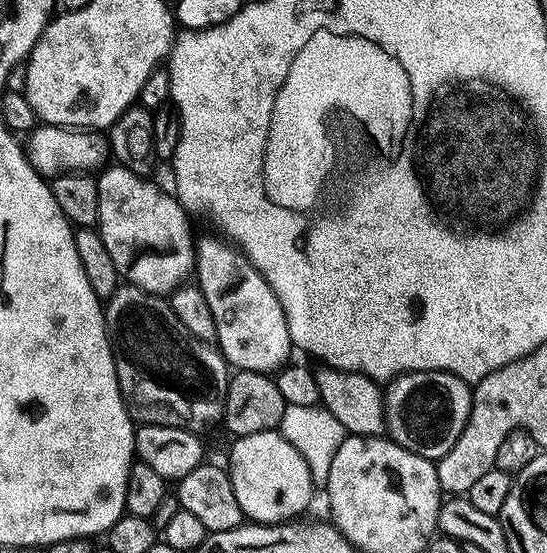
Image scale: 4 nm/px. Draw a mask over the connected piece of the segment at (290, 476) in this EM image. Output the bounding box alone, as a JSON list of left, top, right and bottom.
[228,429,316,523]

